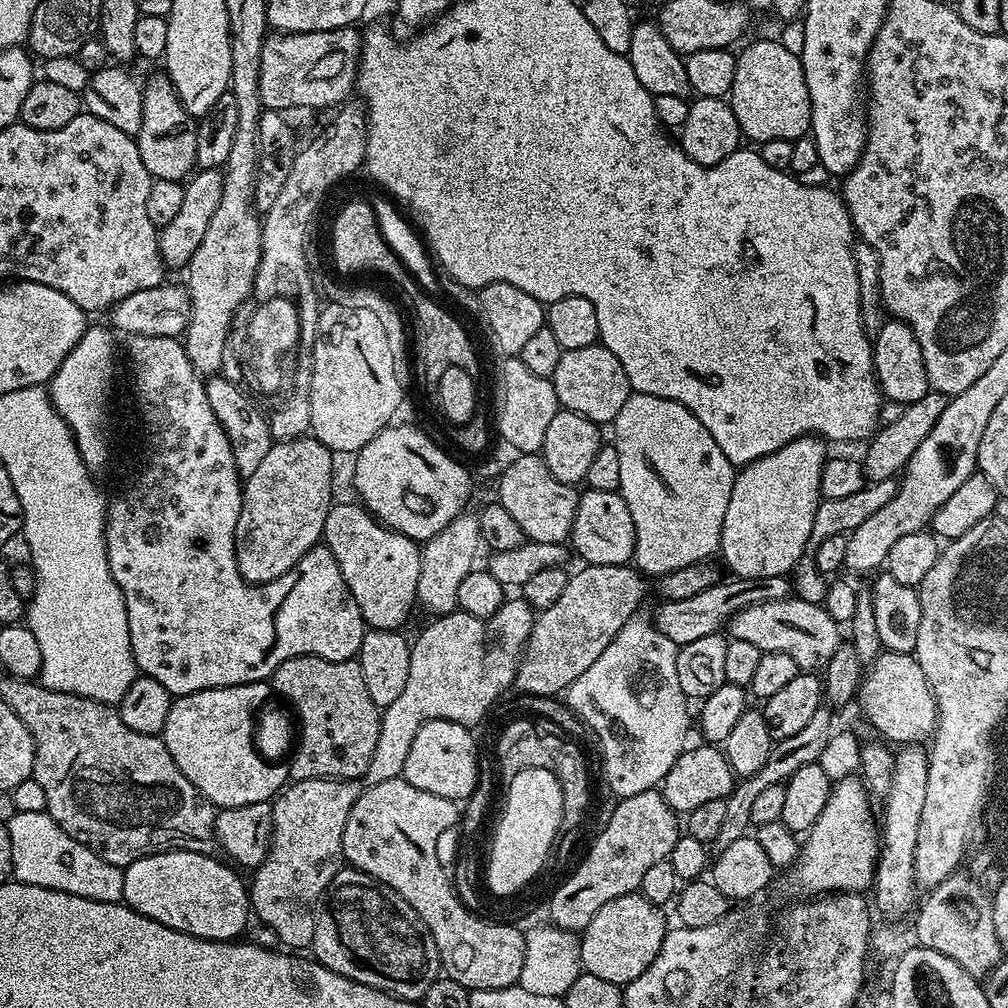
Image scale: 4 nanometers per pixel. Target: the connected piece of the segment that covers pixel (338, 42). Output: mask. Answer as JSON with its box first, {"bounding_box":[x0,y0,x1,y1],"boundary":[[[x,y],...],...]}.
{"bounding_box":[258,27,361,113],"boundary":[[[355,27],[337,28],[335,32],[285,32],[272,34],[262,46],[262,66],[258,70],[258,94],[265,109],[287,113],[288,108],[332,108],[343,105],[352,94],[356,69],[360,67],[361,33]]]}

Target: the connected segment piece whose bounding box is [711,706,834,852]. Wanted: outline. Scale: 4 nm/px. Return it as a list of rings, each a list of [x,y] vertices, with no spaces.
[[[822,706],[814,714],[814,718],[810,718],[810,722],[806,722],[806,726],[802,726],[802,730],[798,730],[798,734],[794,734],[794,738],[782,738],[775,741],[770,750],[770,758],[766,758],[766,762],[758,770],[758,774],[743,777],[733,787],[729,796],[724,797],[726,814],[722,821],[722,827],[718,829],[718,838],[714,838],[711,842],[711,847],[716,852],[726,850],[726,846],[730,846],[730,842],[738,842],[738,838],[742,838],[749,831],[752,824],[750,805],[755,802],[759,792],[767,790],[769,786],[784,784],[792,777],[794,770],[799,770],[802,766],[819,761],[828,737],[834,731],[831,714],[833,715],[827,707]]]

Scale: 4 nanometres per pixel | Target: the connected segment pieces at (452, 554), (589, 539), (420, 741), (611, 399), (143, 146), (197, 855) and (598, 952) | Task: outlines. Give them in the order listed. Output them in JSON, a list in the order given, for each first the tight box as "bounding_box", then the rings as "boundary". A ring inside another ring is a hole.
[{"bounding_box":[416,511,481,617],"boundary":[[[475,511],[461,512],[450,526],[442,526],[434,538],[423,541],[420,550],[420,573],[418,574],[418,590],[416,598],[419,607],[432,612],[433,617],[444,616],[447,612],[457,611],[458,586],[462,578],[474,570],[472,564],[476,560],[476,547],[481,547],[480,517]]]},{"bounding_box":[570,488,635,566],"boundary":[[[588,488],[580,492],[578,510],[574,514],[570,548],[575,555],[577,552],[581,556],[584,564],[614,566],[628,564],[635,557],[634,518],[630,518],[630,510],[620,497],[619,491]]]},{"bounding_box":[403,720,482,801],"boundary":[[[431,720],[423,724],[410,746],[410,754],[406,754],[403,780],[410,782],[410,786],[418,786],[418,790],[426,790],[426,794],[467,801],[480,783],[482,771],[482,765],[476,761],[476,740],[468,732],[471,731],[465,725],[449,720]]]},{"bounding_box":[550,342,633,426],"boundary":[[[599,342],[582,346],[582,350],[561,351],[558,366],[554,366],[550,379],[561,409],[582,414],[601,426],[615,421],[618,410],[622,410],[626,398],[633,393],[626,370],[622,370],[622,362],[618,362],[618,358]]]},{"bounding_box":[134,75,198,181],"boundary":[[[159,75],[150,77],[148,84],[143,85],[142,122],[134,139],[138,154],[142,154],[142,166],[146,166],[153,178],[183,181],[196,168],[198,132],[195,127],[188,128],[188,111],[182,106],[167,75]]]},{"bounding_box":[123,852,250,940],"boundary":[[[163,852],[138,858],[138,862],[124,869],[123,903],[146,918],[154,918],[154,922],[162,922],[162,926],[170,926],[170,930],[185,932],[203,940],[236,940],[243,937],[240,935],[248,924],[248,916],[250,920],[249,889],[245,881],[244,884],[240,881],[241,873],[235,867],[216,858],[207,852]]]},{"bounding_box":[579,890,669,986],"boundary":[[[636,890],[628,891],[622,898],[614,898],[614,902],[606,902],[606,906],[602,906],[602,910],[598,910],[594,918],[590,918],[590,926],[586,926],[579,937],[581,969],[621,986],[634,982],[634,978],[638,978],[638,974],[642,974],[642,970],[646,970],[646,966],[654,962],[669,930],[669,925],[664,924],[664,916],[660,912],[663,911]]]}]

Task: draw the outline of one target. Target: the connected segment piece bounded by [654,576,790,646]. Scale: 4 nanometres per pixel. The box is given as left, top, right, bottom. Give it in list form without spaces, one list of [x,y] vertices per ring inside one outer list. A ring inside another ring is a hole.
[[[771,576],[765,580],[729,579],[710,586],[710,590],[702,590],[702,594],[694,594],[694,598],[681,600],[664,600],[656,608],[654,623],[656,628],[670,638],[676,645],[689,644],[697,638],[717,635],[731,620],[735,612],[740,612],[746,606],[754,606],[767,600],[786,600],[790,596],[790,584],[783,576]]]

